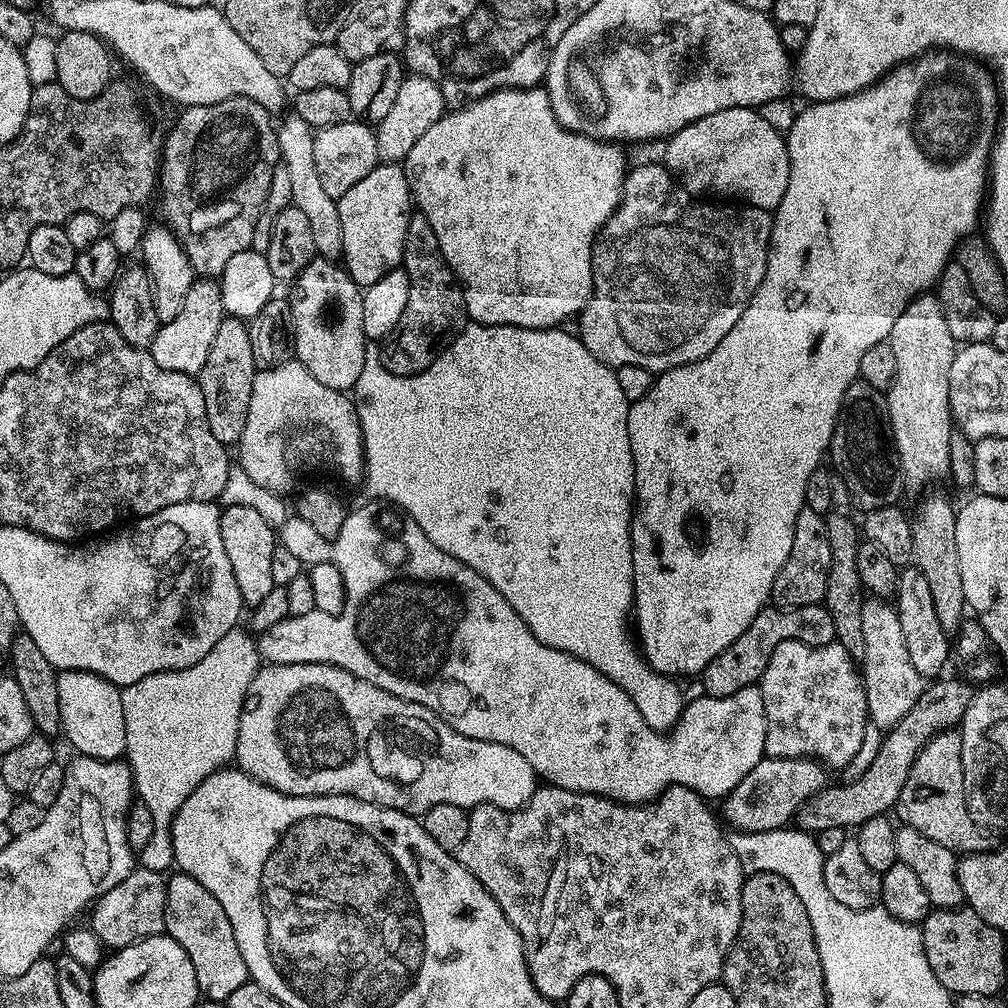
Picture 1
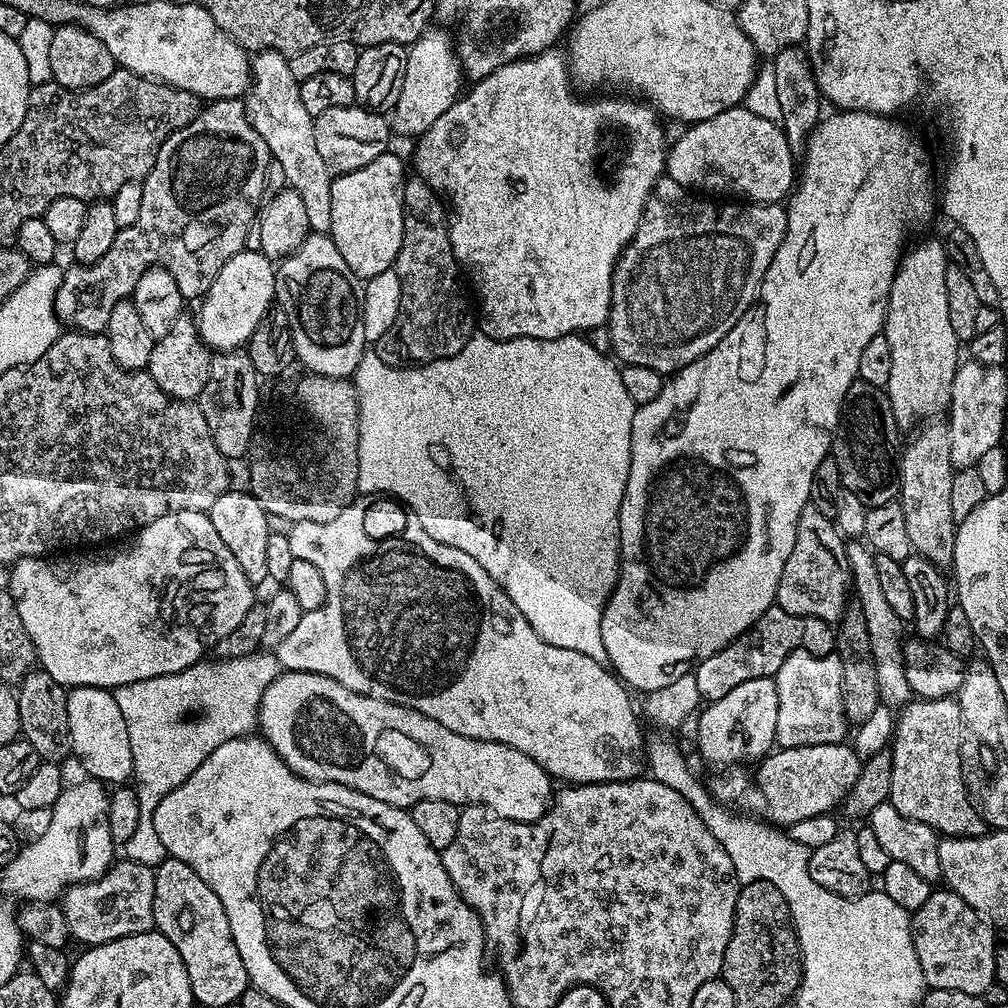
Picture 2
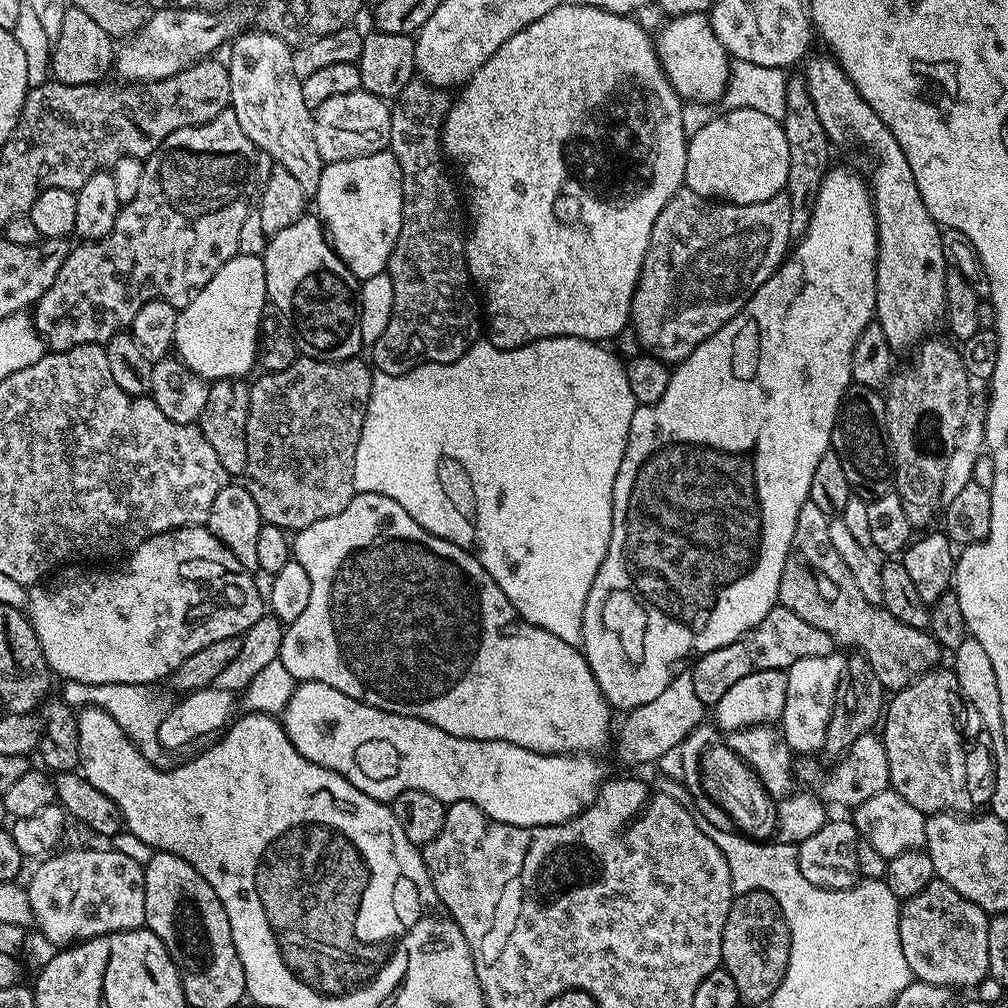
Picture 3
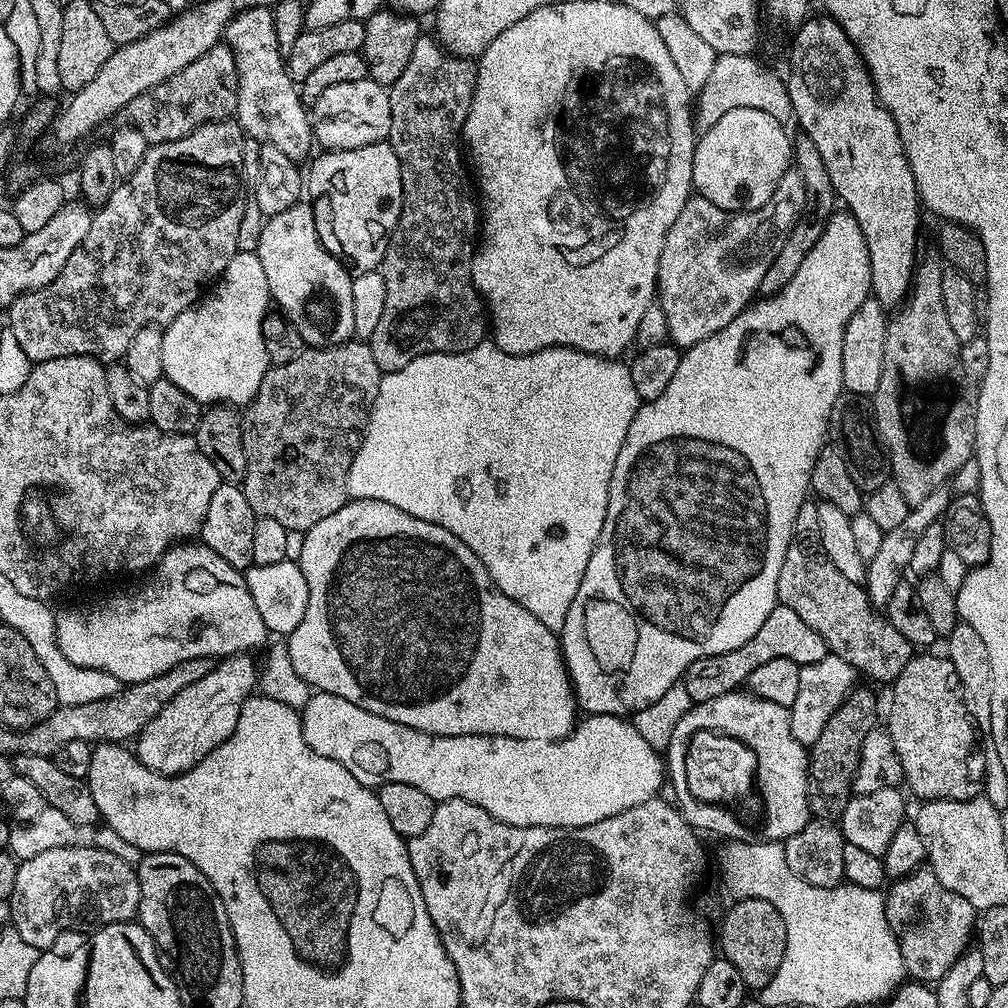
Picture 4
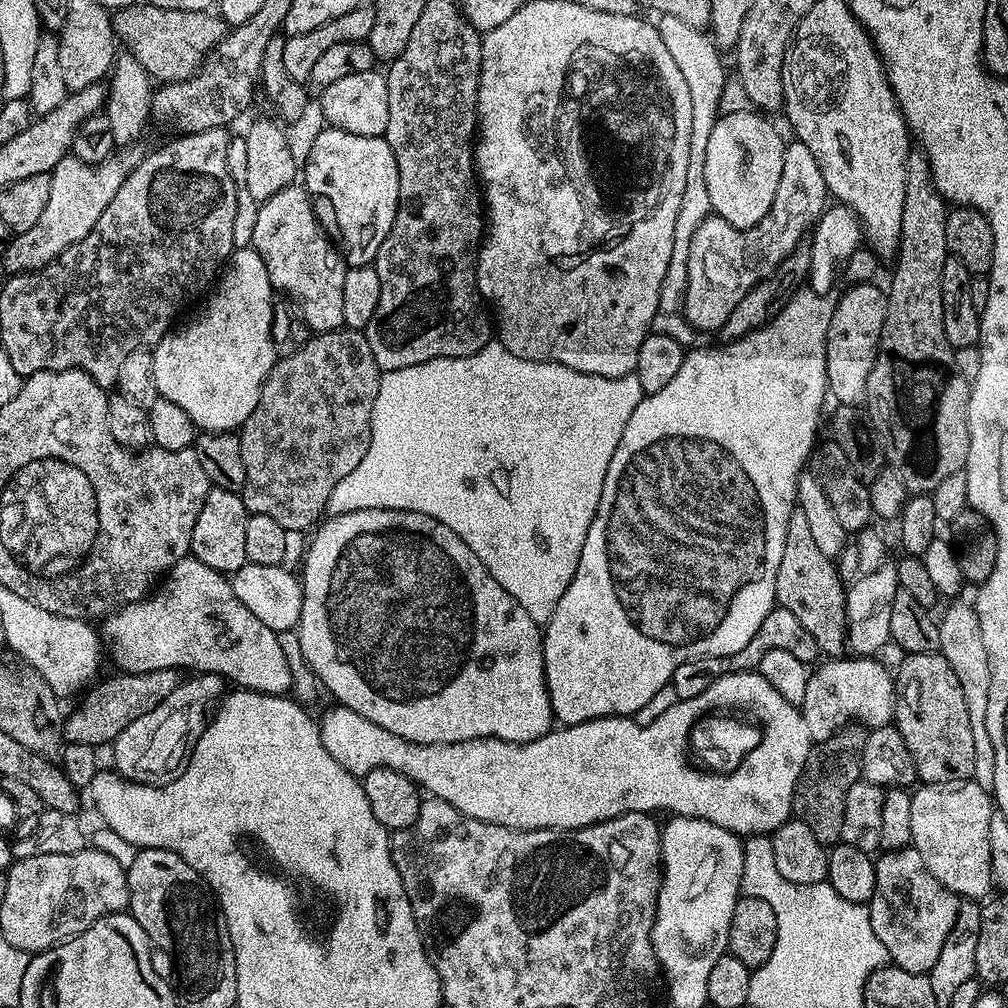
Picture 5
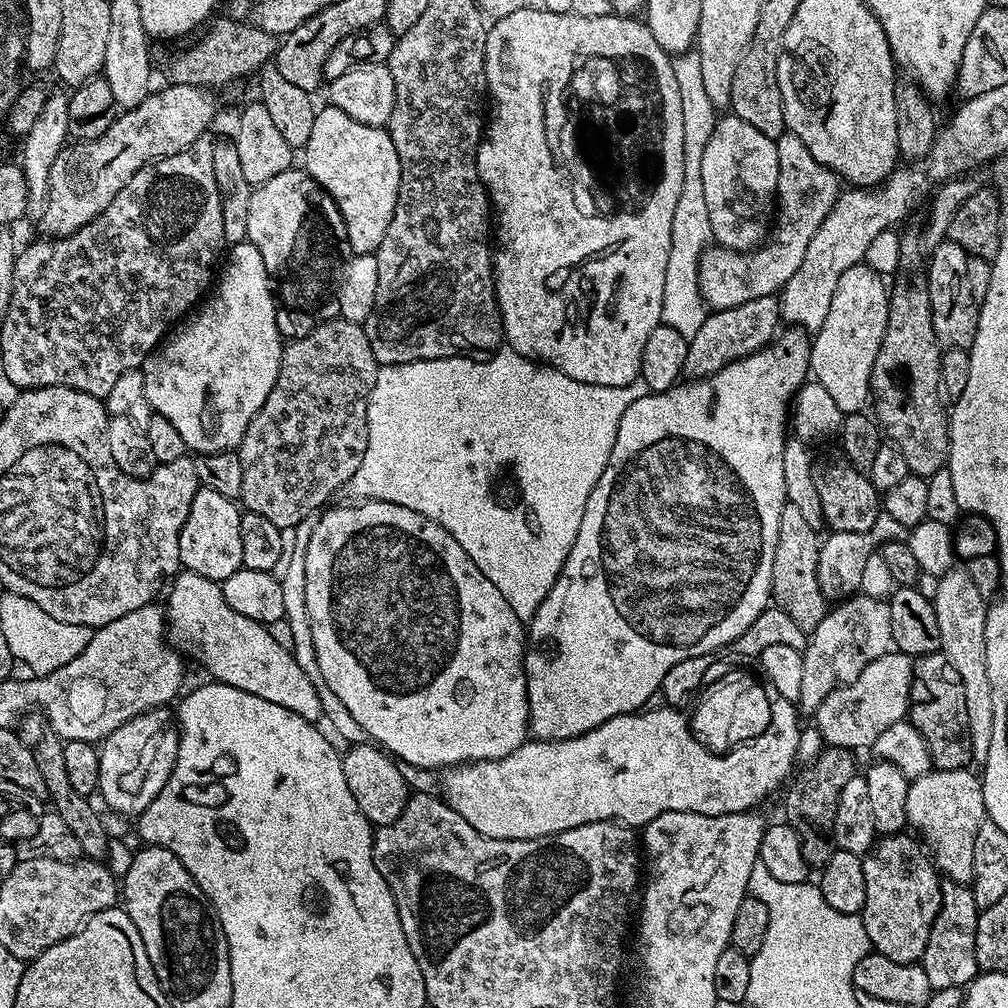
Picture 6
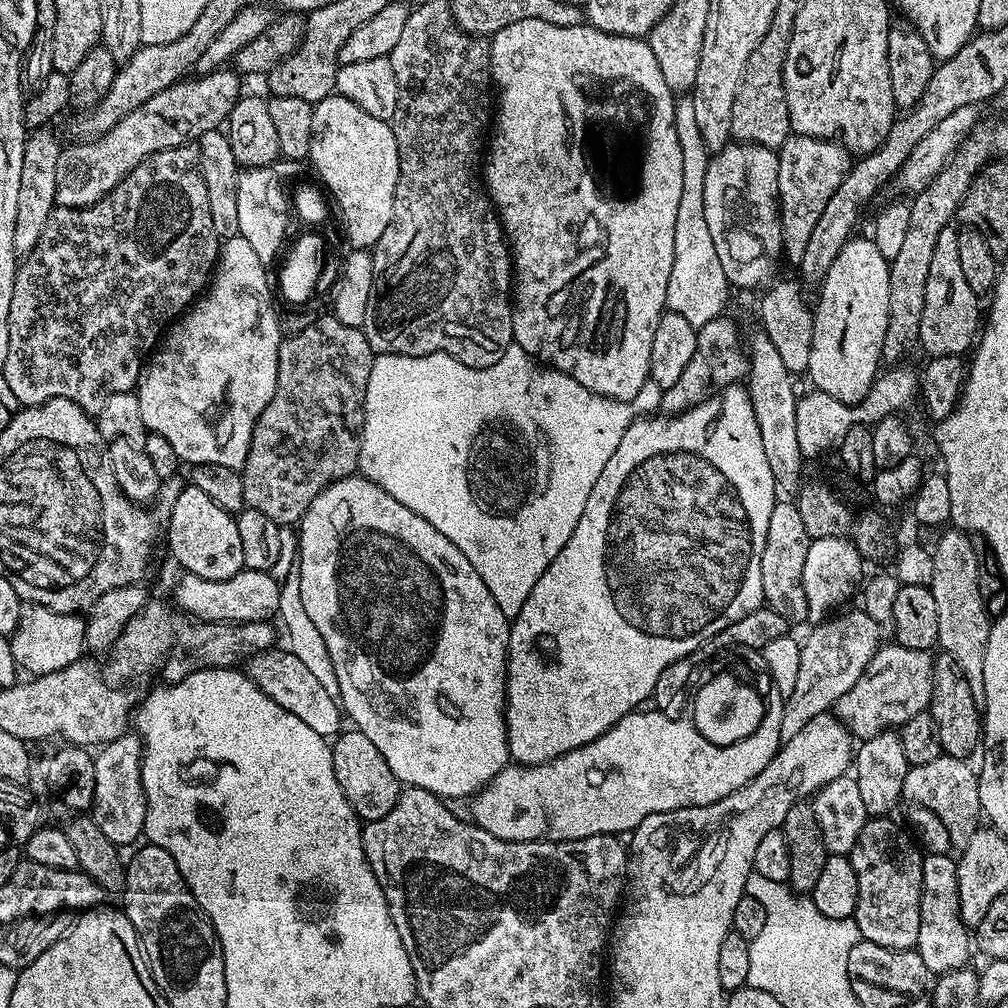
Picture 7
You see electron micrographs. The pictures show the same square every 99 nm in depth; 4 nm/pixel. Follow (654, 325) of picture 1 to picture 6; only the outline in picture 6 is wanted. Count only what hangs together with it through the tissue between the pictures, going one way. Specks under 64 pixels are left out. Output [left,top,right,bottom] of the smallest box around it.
[698,130,842,310]

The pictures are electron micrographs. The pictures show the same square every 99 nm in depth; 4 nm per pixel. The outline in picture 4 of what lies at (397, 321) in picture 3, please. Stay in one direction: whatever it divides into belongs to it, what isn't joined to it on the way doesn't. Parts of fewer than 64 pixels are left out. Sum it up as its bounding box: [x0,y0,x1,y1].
[366,34,486,373]

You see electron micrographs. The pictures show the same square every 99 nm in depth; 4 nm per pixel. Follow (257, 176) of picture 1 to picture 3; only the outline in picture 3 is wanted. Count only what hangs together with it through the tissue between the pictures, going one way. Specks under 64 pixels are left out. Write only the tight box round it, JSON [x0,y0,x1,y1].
[31,110,258,352]

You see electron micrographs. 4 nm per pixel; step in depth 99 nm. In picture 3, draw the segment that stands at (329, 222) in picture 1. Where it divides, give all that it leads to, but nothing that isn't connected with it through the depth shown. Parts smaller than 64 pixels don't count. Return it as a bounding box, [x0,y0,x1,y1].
[226,30,325,197]

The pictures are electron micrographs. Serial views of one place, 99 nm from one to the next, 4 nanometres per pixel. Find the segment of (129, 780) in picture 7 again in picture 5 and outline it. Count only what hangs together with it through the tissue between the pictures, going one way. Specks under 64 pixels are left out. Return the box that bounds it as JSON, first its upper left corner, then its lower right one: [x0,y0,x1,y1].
[110,672,226,784]

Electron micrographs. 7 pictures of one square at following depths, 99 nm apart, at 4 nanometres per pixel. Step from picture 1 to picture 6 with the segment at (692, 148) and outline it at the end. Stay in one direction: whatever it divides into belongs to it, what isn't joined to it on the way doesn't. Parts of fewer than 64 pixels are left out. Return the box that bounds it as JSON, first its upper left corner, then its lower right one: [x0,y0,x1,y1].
[702,114,778,250]

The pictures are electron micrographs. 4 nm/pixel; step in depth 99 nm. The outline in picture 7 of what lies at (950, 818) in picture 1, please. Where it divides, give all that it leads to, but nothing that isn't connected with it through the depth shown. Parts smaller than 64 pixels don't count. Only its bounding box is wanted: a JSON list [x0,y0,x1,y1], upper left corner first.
[930,651,982,760]

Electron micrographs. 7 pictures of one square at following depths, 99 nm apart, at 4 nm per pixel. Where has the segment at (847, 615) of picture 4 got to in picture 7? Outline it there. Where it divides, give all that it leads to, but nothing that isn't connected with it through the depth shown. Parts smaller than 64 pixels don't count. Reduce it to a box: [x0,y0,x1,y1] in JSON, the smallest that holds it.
[762,502,810,622]

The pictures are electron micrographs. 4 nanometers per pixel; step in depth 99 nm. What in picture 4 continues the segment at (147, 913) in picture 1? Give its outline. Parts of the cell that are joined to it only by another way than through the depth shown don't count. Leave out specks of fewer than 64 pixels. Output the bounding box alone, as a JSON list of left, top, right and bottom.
[10,846,138,950]

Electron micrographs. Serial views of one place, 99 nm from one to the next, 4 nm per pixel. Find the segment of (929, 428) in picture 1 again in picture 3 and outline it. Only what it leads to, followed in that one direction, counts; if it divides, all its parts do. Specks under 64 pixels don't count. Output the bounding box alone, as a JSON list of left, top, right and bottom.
[802,54,950,350]

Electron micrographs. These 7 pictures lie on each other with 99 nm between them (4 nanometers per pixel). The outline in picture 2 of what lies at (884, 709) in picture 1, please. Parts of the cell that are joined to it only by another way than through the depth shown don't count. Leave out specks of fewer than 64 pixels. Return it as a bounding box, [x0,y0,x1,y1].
[847,542,913,710]

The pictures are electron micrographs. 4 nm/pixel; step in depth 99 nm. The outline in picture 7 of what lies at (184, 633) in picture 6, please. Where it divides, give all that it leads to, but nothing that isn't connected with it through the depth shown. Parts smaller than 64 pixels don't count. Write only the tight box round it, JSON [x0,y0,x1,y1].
[246,650,342,738]

